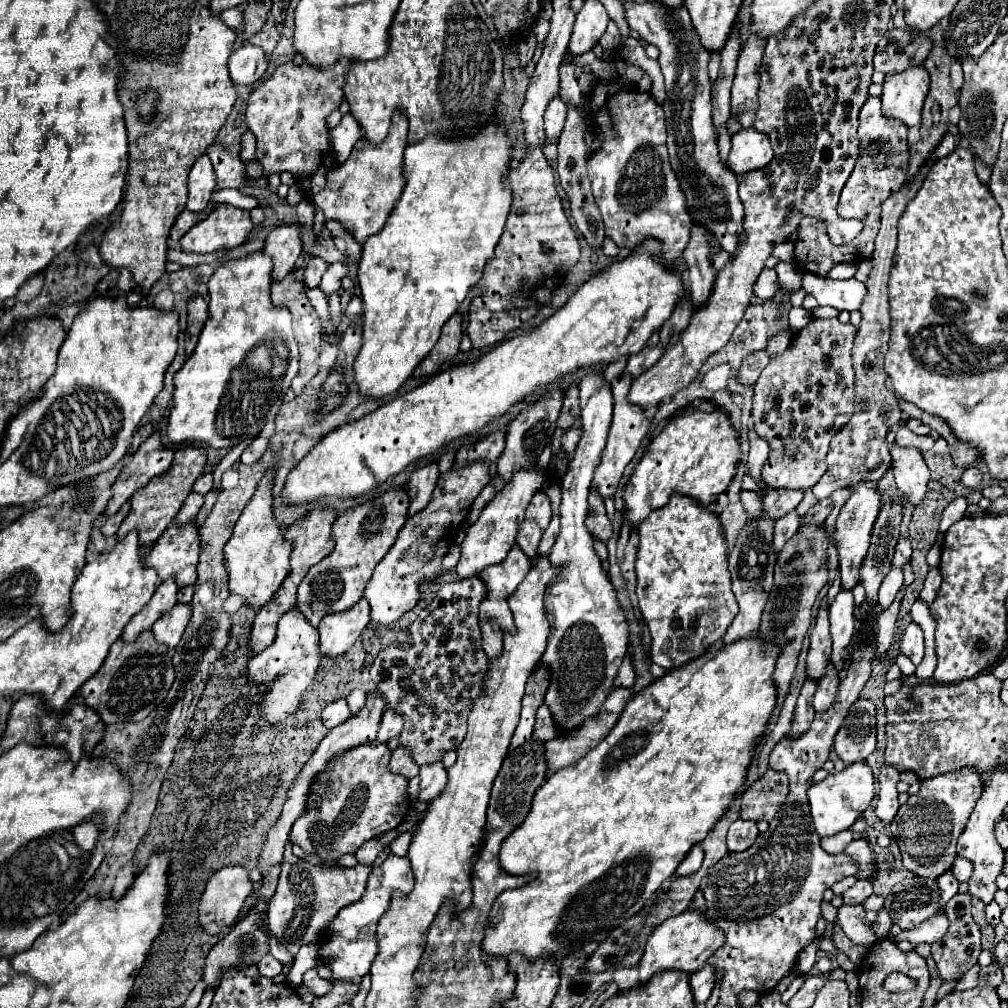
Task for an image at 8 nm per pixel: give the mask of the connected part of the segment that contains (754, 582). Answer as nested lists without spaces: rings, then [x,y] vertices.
[[[760,517],[760,519],[748,519],[746,527],[738,531],[736,545],[732,553],[728,555],[728,571],[732,575],[732,593],[738,599],[740,613],[728,627],[724,635],[724,643],[734,643],[742,637],[752,637],[758,633],[760,627],[760,617],[768,599],[768,593],[772,589],[772,575],[774,575],[774,563],[776,563],[776,551],[772,545],[772,535],[774,535],[774,521],[770,517]]]

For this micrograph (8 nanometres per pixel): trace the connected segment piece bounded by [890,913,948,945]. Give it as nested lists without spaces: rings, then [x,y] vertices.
[[[944,913],[930,917],[928,921],[916,925],[914,929],[900,929],[898,925],[892,925],[892,939],[894,941],[910,941],[910,943],[934,943],[938,939],[944,937],[944,933],[948,931],[948,919]]]

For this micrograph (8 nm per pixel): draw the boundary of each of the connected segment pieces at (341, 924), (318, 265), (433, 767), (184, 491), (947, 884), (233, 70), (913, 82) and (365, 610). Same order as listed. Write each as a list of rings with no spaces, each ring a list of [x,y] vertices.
[[[388,855],[378,867],[374,867],[368,878],[366,893],[360,901],[344,907],[336,919],[326,927],[326,931],[318,937],[318,947],[320,947],[320,957],[322,961],[332,969],[334,979],[342,979],[348,983],[360,983],[362,975],[370,971],[370,965],[376,957],[376,927],[380,917],[390,905],[390,893],[394,889],[400,891],[412,891],[414,887],[414,873],[410,867],[408,857],[398,857],[398,855]]]
[[[310,257],[308,265],[306,265],[306,271],[304,271],[304,283],[306,283],[306,287],[310,287],[310,289],[318,287],[326,269],[328,269],[328,263],[324,259]]]
[[[442,759],[434,761],[430,765],[422,765],[420,767],[420,779],[422,779],[422,783],[420,783],[420,799],[428,803],[436,795],[440,795],[444,791],[446,777],[448,777],[448,771],[444,769]]]
[[[182,445],[176,449],[174,453],[174,461],[170,465],[170,469],[162,475],[156,475],[146,487],[142,487],[140,491],[136,491],[130,499],[130,513],[128,517],[122,521],[116,537],[122,539],[128,531],[132,529],[138,529],[142,531],[142,545],[152,545],[162,533],[164,529],[172,523],[172,519],[178,515],[184,499],[188,497],[188,493],[192,491],[192,485],[194,481],[204,473],[204,467],[206,467],[206,451],[200,449],[200,447],[192,447],[192,445]]]
[[[948,871],[948,873],[942,873],[936,879],[936,883],[938,883],[938,889],[940,889],[940,911],[944,911],[946,903],[958,893],[958,881],[952,875],[952,871]]]
[[[244,43],[230,55],[230,77],[236,85],[256,83],[268,69],[268,57],[260,47]]]
[[[908,67],[900,73],[888,73],[884,79],[882,113],[892,119],[900,119],[906,127],[920,127],[922,103],[928,95],[930,77],[920,67]]]
[[[364,597],[342,613],[328,613],[326,617],[322,617],[318,625],[322,653],[328,657],[342,655],[350,645],[356,643],[368,621],[370,603]]]

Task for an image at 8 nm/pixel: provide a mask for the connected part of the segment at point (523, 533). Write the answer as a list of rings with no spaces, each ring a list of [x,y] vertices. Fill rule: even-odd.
[[[540,489],[534,493],[528,509],[526,509],[526,517],[524,521],[520,523],[520,529],[518,529],[518,537],[516,537],[516,543],[518,547],[528,555],[528,557],[534,557],[538,555],[538,543],[540,543],[540,537],[544,533],[544,529],[548,527],[552,519],[552,507],[550,507],[550,499],[548,495]]]

